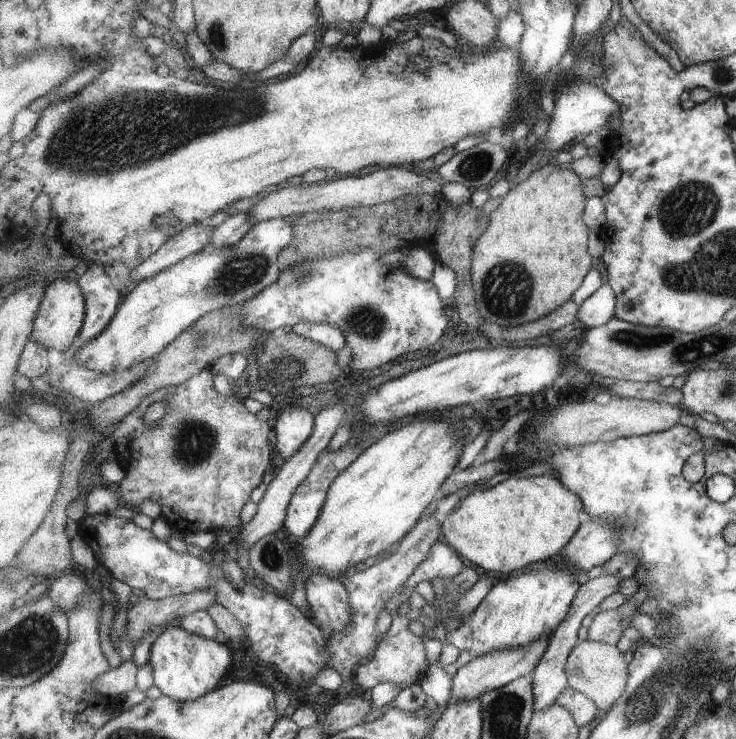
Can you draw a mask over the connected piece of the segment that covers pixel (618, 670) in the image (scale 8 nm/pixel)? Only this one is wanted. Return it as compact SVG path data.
M581 641L571 651L568 667L570 687L586 694L595 702L599 710L609 712L609 710L613 710L613 706L619 702L627 690L629 665L624 653L617 646L595 641Z

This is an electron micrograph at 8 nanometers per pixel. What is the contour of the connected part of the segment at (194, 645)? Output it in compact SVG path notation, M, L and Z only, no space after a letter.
M173 623L151 647L150 660L153 666L154 686L160 688L163 695L179 702L195 702L225 685L227 672L235 658L225 643L203 635L191 634Z

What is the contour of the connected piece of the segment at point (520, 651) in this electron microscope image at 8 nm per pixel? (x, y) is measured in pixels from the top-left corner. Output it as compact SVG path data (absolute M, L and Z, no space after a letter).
M539 638L539 642L531 642L531 646L519 646L519 648L503 648L493 650L485 656L474 656L465 666L457 670L453 678L453 696L449 703L459 700L475 700L483 694L502 689L518 678L533 674L537 664L541 662L545 650L547 650L549 638Z

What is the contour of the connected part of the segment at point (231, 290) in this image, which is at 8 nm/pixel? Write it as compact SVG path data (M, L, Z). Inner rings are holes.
M290 218L255 223L253 229L238 244L225 247L209 244L204 250L191 254L159 275L129 288L130 293L126 295L109 327L80 353L80 360L93 371L111 373L125 371L148 359L155 359L203 316L223 309L226 305L247 303L269 286L275 285L282 274L279 268L279 252L294 242L294 230L295 226Z

